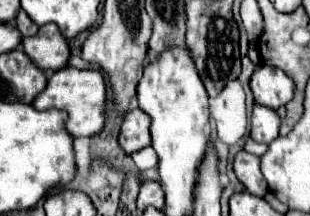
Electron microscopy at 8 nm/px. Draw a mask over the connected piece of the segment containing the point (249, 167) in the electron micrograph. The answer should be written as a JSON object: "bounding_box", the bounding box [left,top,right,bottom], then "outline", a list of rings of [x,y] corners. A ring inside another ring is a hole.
{"bounding_box":[234,151,268,197],"outline":[[[240,151],[234,159],[234,171],[240,183],[258,197],[264,197],[268,193],[268,183],[264,181],[260,173],[260,159],[256,155],[250,155],[246,151]]]}

